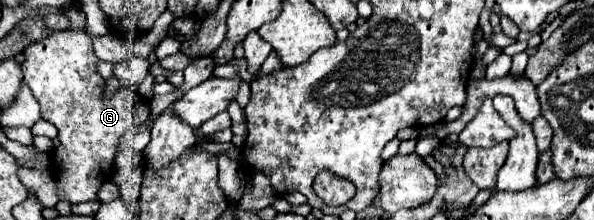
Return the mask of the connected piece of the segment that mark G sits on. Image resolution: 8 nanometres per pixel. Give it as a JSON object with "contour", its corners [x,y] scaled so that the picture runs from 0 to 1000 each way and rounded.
{"contour":[[[94,145],[84,173],[47,209],[40,255],[40,373],[67,473],[67,527],[98,582],[101,673],[91,682],[91,745],[101,764],[91,773],[98,891],[111,900],[118,927],[165,909],[162,882],[168,845],[185,809],[202,627],[215,591],[249,555],[253,464],[246,445],[239,455],[232,418],[209,400],[199,400],[189,436],[175,427],[175,355],[162,327],[165,264],[145,145]]]}

